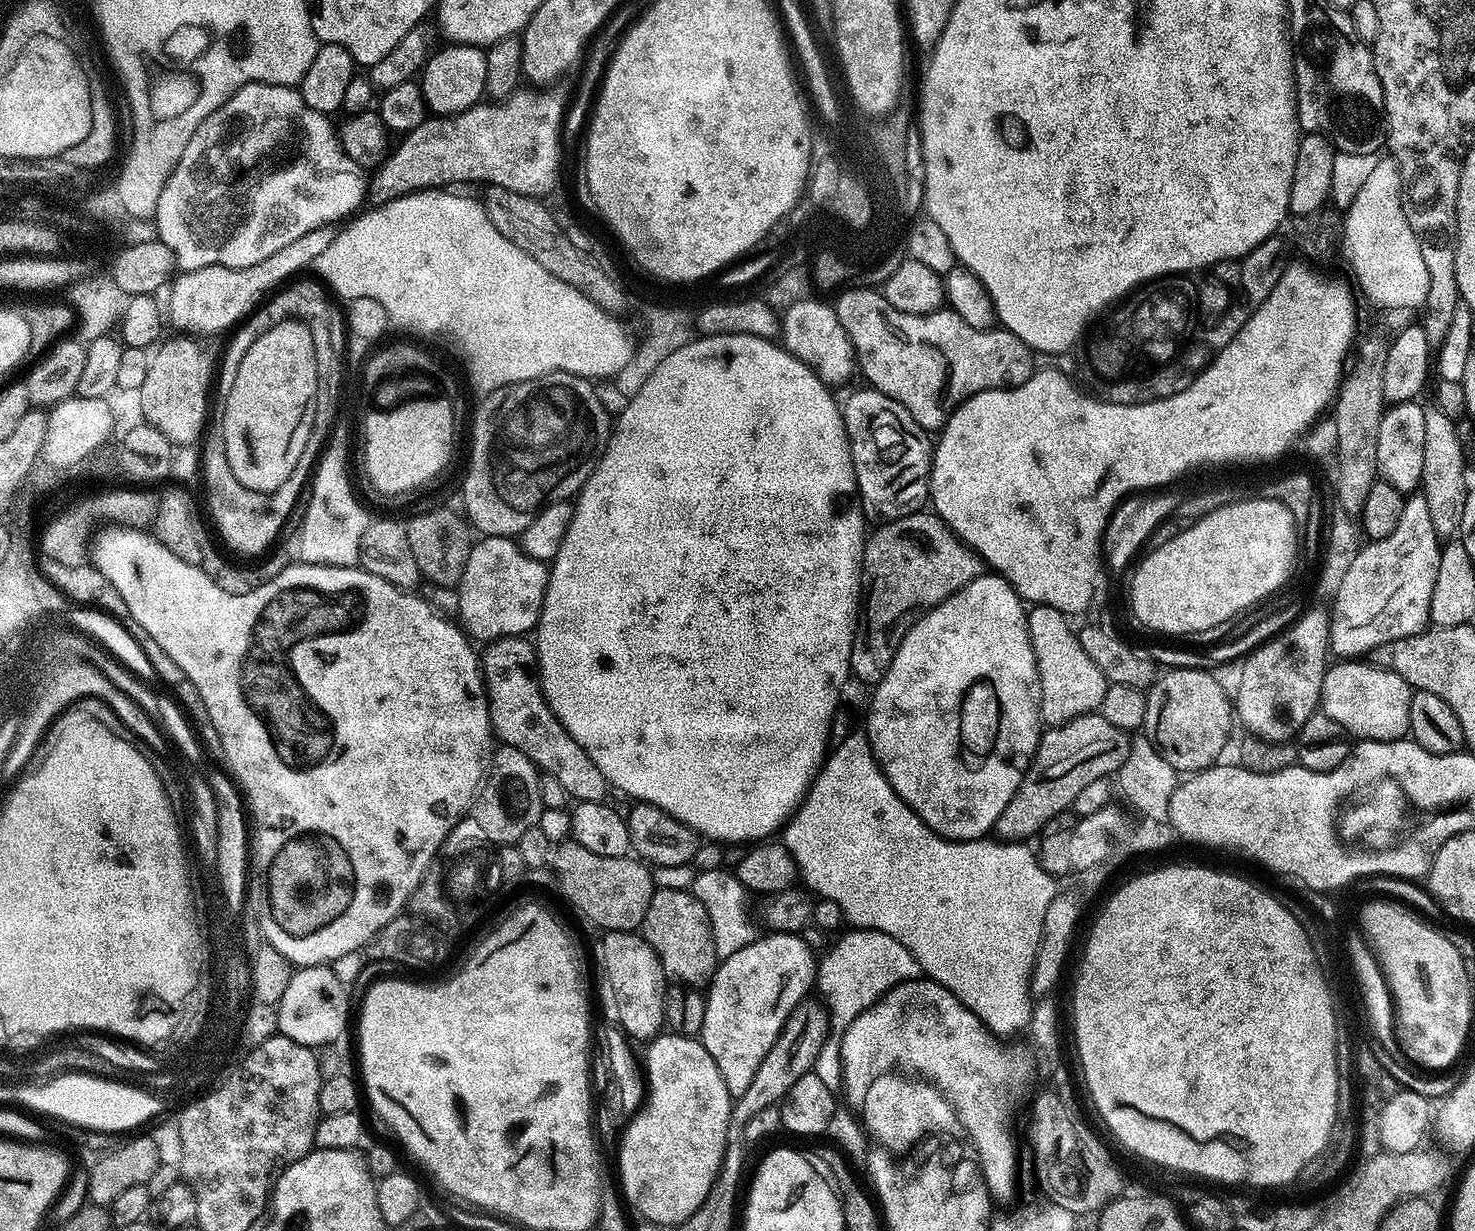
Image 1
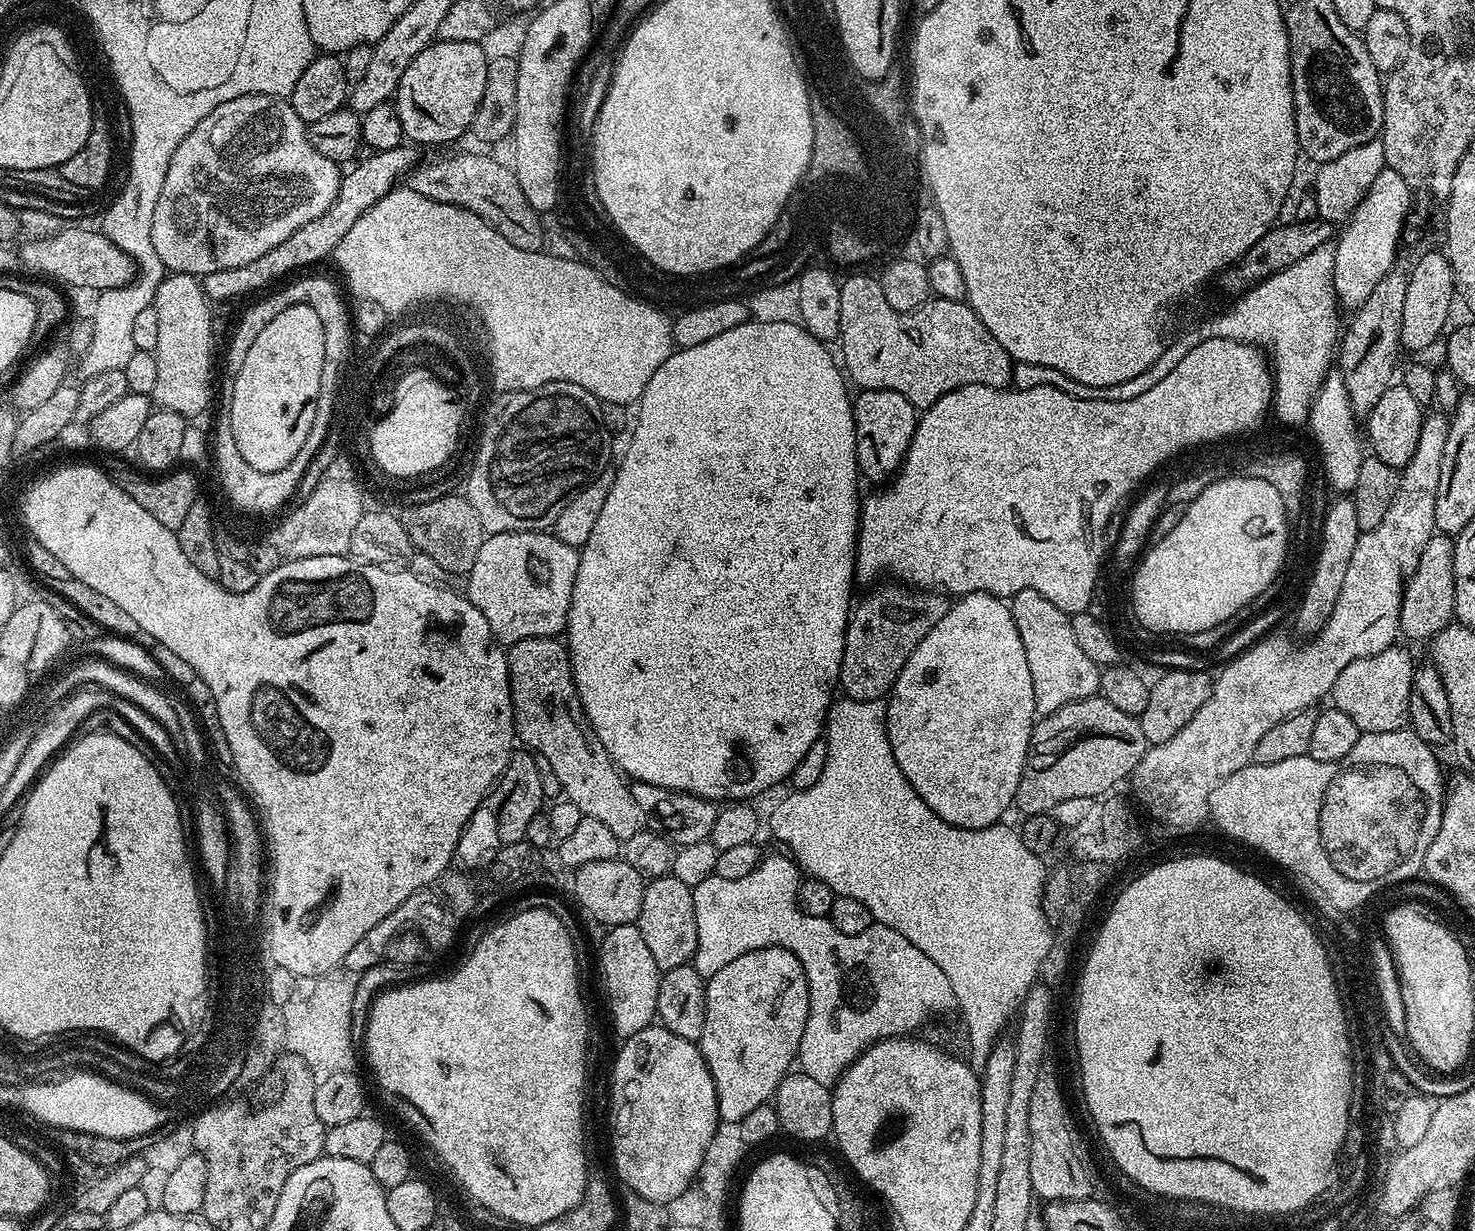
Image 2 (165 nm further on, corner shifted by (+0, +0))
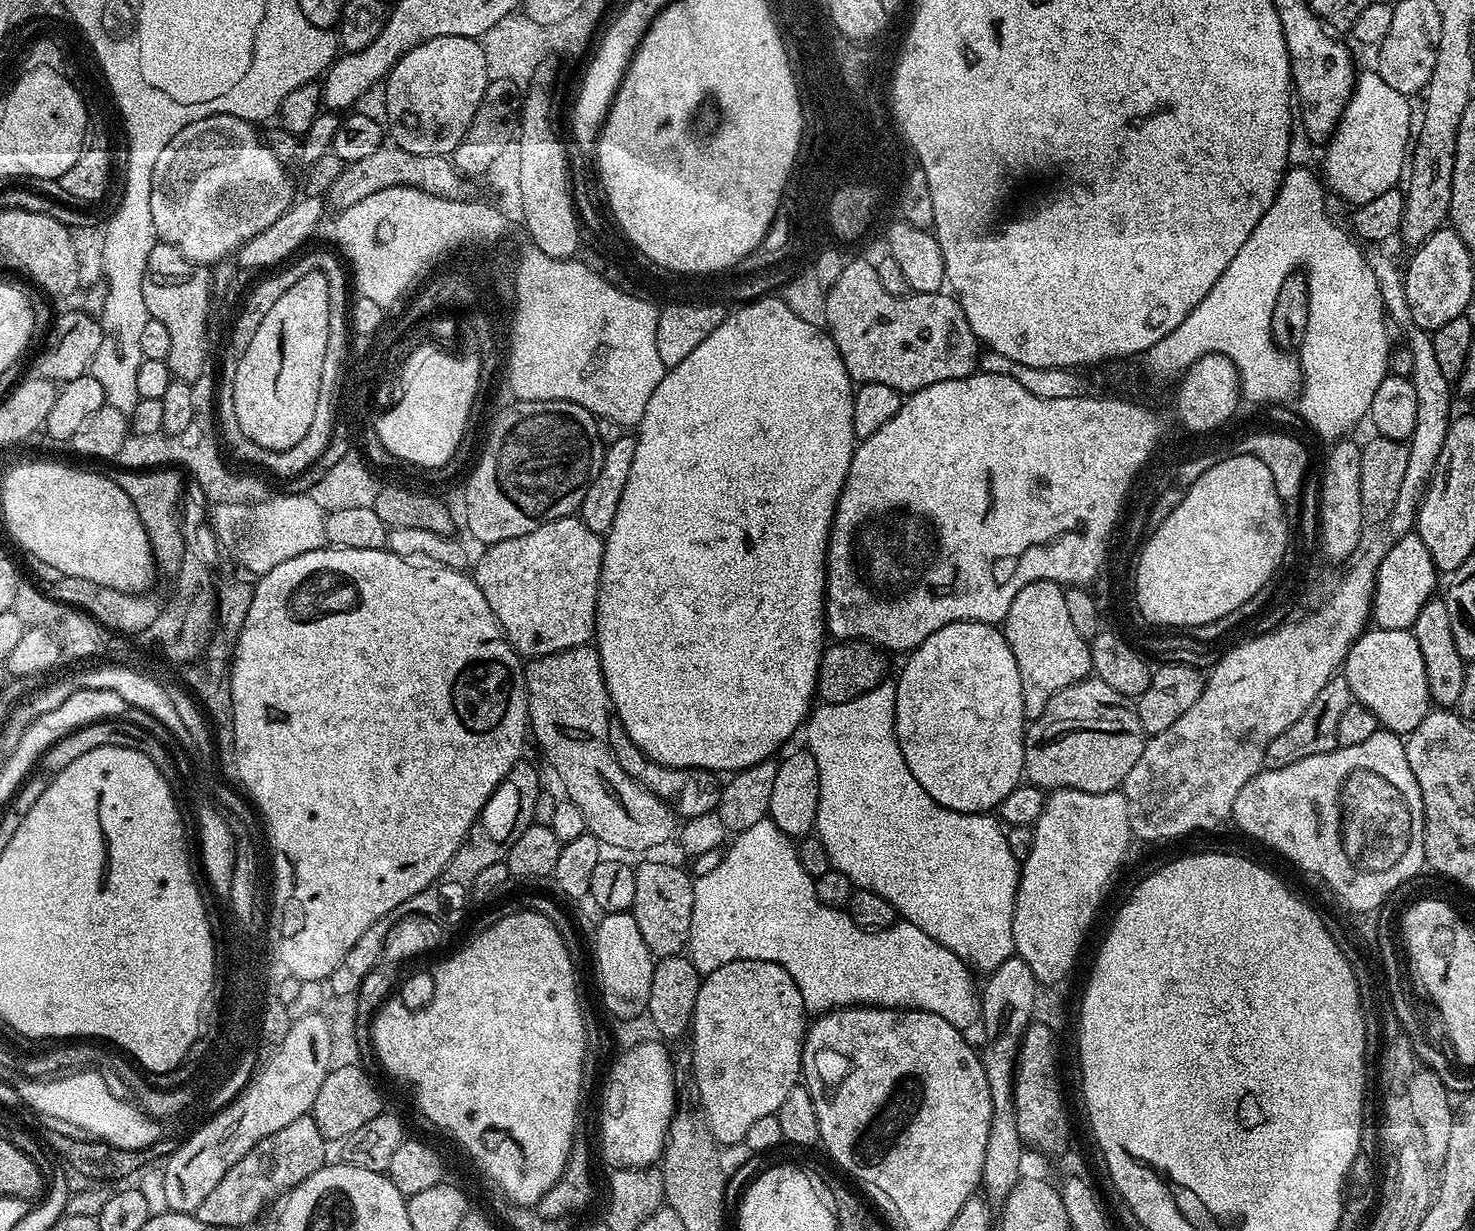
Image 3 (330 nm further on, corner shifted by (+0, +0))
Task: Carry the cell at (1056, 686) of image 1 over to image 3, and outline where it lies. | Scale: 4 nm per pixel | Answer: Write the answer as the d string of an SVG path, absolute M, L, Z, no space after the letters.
M1039 580L1030 582L1030 586L1022 586L1022 590L1018 590L1018 598L1010 602L1010 610L1002 621L1002 631L1014 654L1014 662L1018 662L1018 674L1022 678L1022 706L1029 721L1040 717L1042 710L1046 710L1046 702L1050 702L1058 690L1066 690L1066 686L1074 686L1079 680L1089 679L1092 672L1092 649L1089 641L1078 634L1078 630L1074 630L1061 585Z

